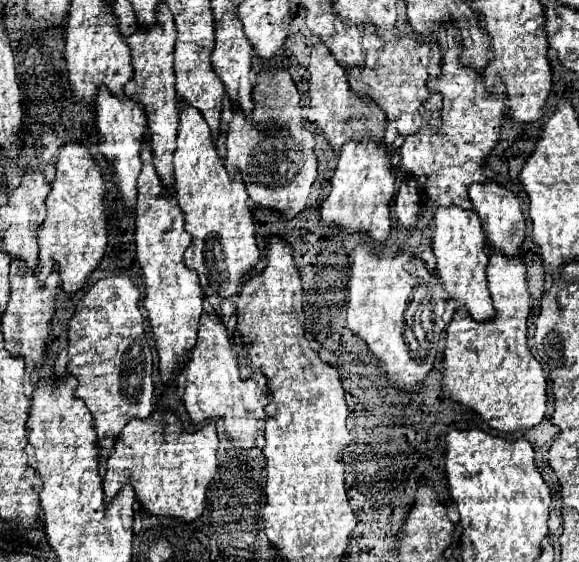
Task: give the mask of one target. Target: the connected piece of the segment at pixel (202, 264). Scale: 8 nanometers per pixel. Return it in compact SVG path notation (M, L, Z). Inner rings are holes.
M180 103L180 129L174 151L174 191L178 205L186 215L184 229L192 235L192 243L184 253L184 261L198 273L202 293L206 297L236 295L246 273L260 257L254 239L254 221L248 205L248 193L240 173L228 173L202 113L198 113L198 109L188 103Z

